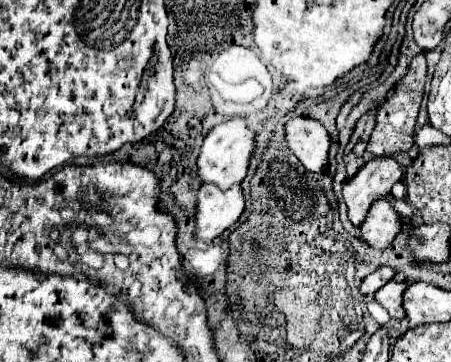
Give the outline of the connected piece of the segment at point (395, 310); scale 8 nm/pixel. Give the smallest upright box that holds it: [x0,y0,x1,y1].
[374,279,408,319]

